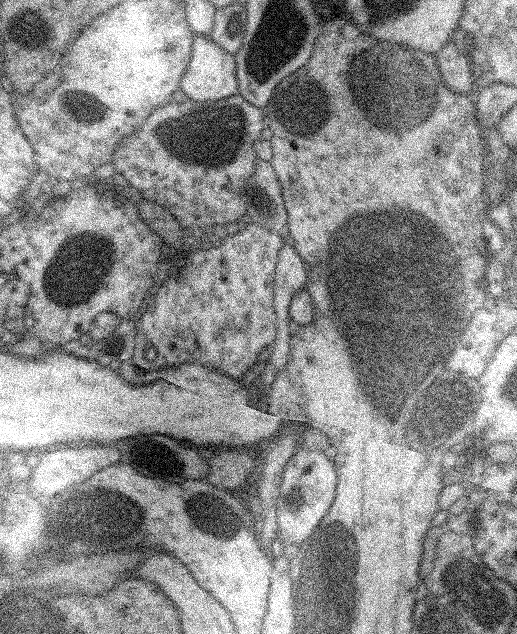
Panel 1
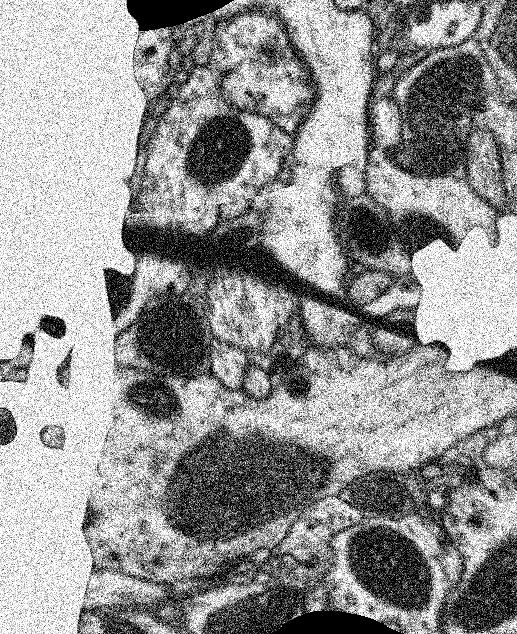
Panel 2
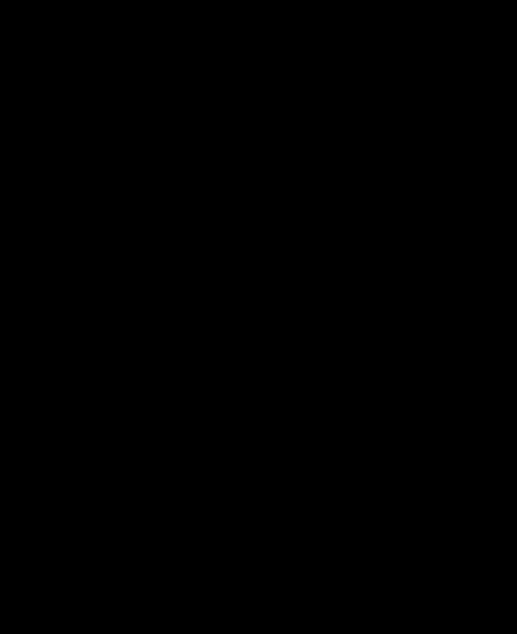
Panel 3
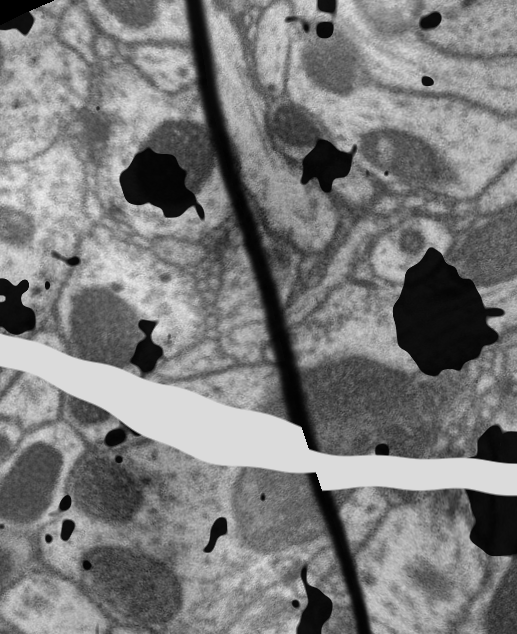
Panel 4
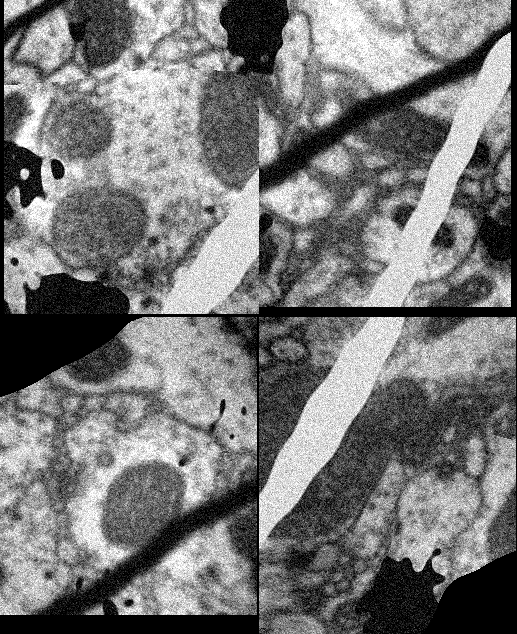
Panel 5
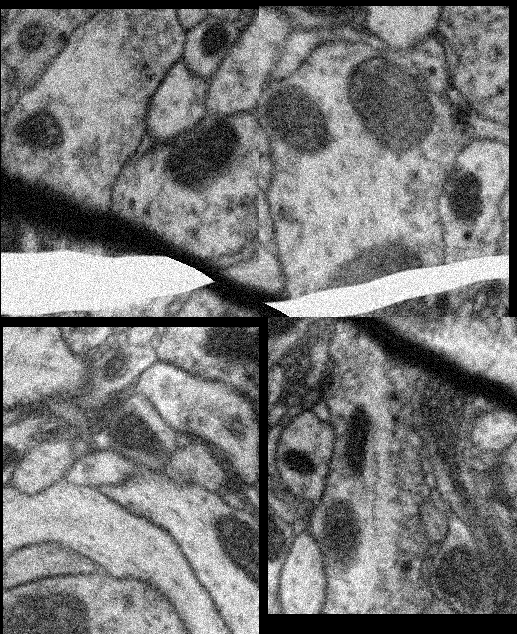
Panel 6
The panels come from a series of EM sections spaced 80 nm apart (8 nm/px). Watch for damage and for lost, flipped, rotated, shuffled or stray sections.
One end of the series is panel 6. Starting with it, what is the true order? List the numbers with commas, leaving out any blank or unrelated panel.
6, 5, 4, 1, 2

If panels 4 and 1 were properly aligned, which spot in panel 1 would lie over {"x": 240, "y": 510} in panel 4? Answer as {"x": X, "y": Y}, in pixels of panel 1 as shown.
{"x": 371, "y": 218}

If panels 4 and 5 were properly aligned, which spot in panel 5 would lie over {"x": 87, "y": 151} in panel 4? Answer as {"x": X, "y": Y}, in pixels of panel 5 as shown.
{"x": 58, "y": 505}

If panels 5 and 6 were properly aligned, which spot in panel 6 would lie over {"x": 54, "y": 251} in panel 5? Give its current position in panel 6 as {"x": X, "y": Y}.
{"x": 393, "y": 55}

